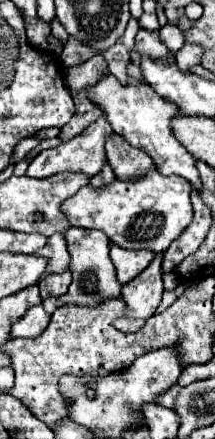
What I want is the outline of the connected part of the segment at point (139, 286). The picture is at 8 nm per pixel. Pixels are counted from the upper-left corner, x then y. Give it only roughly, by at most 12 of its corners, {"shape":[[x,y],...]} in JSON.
{"shape":[[157,255],[141,275],[123,285],[127,309],[113,321],[135,333],[155,313],[163,295]]}

